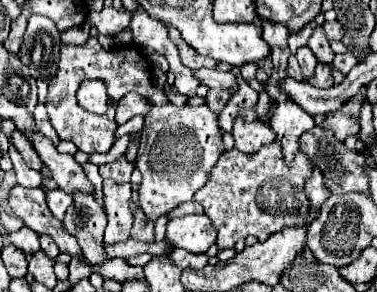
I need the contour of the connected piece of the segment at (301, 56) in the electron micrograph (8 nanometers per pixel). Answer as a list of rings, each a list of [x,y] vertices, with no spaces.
[[[300,47],[298,53],[296,53],[296,59],[302,67],[302,75],[304,75],[304,81],[310,81],[314,77],[314,67],[318,63],[318,59],[314,57],[314,53],[308,49],[308,47]]]

